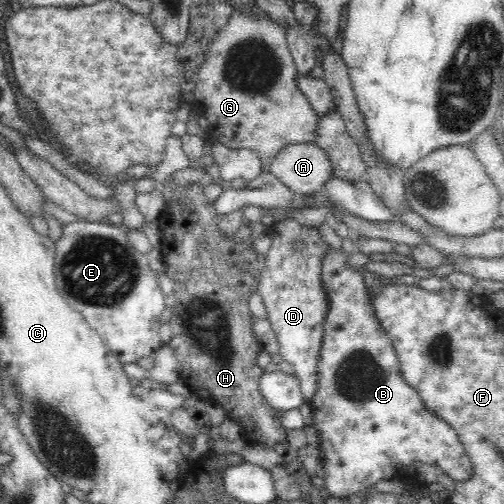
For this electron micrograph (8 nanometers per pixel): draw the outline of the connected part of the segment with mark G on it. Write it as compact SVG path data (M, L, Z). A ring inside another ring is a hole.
M234 13L215 39L197 73L192 110L208 122L206 132L229 149L249 148L260 158L265 171L286 144L313 142L317 112L296 85L298 73L286 42L286 31L272 19Z

